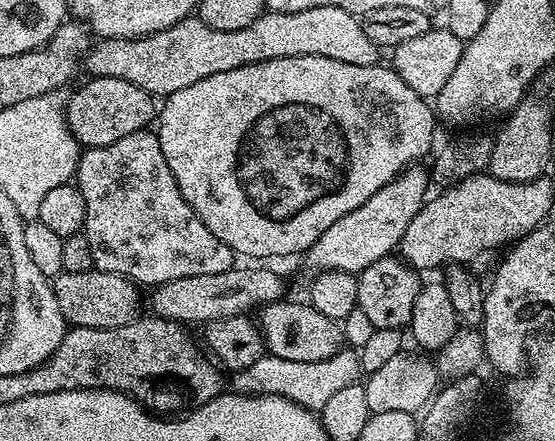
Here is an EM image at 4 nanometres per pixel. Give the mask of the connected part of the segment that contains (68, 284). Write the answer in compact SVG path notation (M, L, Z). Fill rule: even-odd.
M97 267L80 273L62 271L54 277L52 288L64 320L72 327L113 329L128 324L139 314L138 285L123 275L101 271Z

